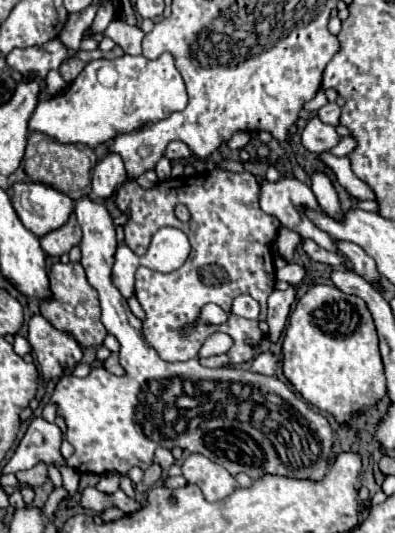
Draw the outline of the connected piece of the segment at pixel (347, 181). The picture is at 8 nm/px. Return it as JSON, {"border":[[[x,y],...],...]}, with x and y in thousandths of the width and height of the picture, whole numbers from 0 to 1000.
{"border":[[[813,285],[813,289],[808,289],[808,300],[813,300],[828,315],[843,319],[853,341],[858,341],[889,368],[914,371],[914,375],[944,375],[944,356],[934,356],[934,349],[929,349],[924,341],[914,341],[914,338],[894,326],[878,296],[853,296],[853,293],[843,293],[838,285]]]}

